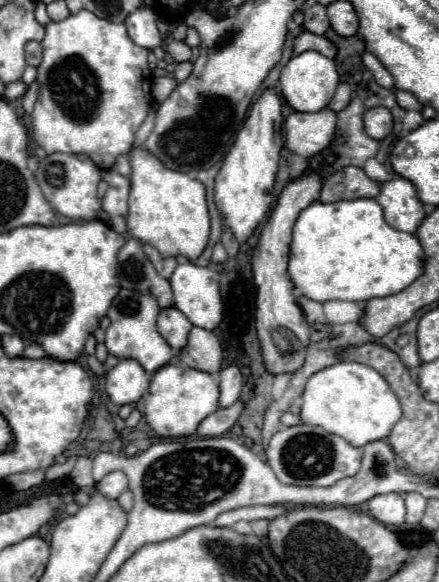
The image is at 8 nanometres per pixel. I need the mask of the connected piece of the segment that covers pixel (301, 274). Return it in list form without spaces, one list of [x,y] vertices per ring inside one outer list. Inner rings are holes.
[[[351,199],[337,203],[315,201],[301,211],[291,241],[289,277],[299,295],[313,301],[367,301],[395,295],[409,287],[423,273],[423,249],[415,235],[393,229],[383,219],[383,209],[375,199]]]

